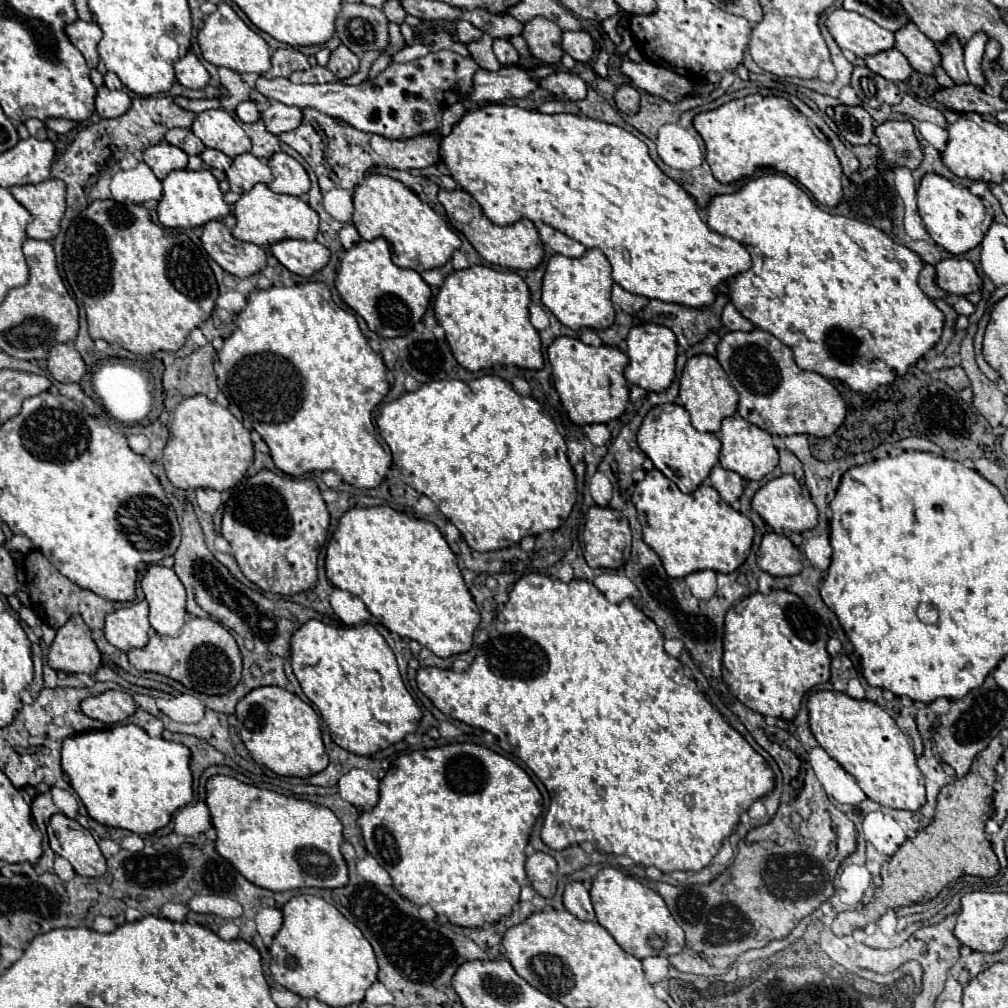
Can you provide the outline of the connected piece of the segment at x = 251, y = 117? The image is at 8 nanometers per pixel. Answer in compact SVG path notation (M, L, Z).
M250 100L240 102L240 104L236 106L236 114L238 114L238 118L240 118L242 122L246 122L246 124L252 124L252 122L256 122L256 120L260 118L258 106L256 106L254 102L250 102Z

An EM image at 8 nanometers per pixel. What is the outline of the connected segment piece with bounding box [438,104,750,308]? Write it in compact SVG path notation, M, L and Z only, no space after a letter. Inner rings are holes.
M486 104L482 108L466 112L452 126L452 132L448 136L442 136L438 142L440 142L440 150L438 150L440 160L446 164L454 182L460 184L482 206L484 214L494 224L510 226L510 224L518 222L520 218L528 218L532 222L542 220L544 224L550 224L552 228L558 228L560 232L566 232L566 236L578 240L586 248L600 248L612 264L614 282L620 284L624 290L628 290L632 294L640 294L640 296L646 296L646 298L656 298L656 300L662 300L662 302L676 302L676 304L686 304L686 306L692 306L692 308L700 308L700 306L706 306L706 304L714 302L718 284L722 284L728 278L736 276L738 272L744 272L746 268L750 268L750 254L746 252L746 248L740 242L710 230L702 222L702 218L696 210L694 198L680 184L676 184L672 178L668 178L650 158L648 146L642 140L638 140L634 134L626 132L624 128L618 128L614 124L606 124L606 122L600 122L600 120L592 120L592 118L586 118L586 116L576 116L576 114L542 114L538 110L524 110L524 108L518 108L518 106Z

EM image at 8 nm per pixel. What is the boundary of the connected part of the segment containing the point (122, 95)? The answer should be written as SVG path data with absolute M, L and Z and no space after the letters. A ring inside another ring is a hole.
M102 86L96 94L96 112L100 118L118 118L130 108L130 96L124 90L108 90Z

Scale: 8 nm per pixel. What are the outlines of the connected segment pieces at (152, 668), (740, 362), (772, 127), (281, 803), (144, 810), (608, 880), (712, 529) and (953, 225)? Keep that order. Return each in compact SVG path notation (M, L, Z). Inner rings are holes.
M192 618L184 622L180 636L150 632L150 640L144 648L128 650L128 660L138 670L170 676L202 694L230 692L238 684L242 672L242 656L234 636L212 618Z
M760 328L724 334L716 358L740 394L738 414L768 434L782 438L792 434L826 438L832 436L846 418L846 402L836 386L818 372L798 368L792 350Z
M752 94L730 100L716 110L694 116L694 128L706 144L706 162L722 184L732 184L742 176L750 176L756 168L768 166L798 180L822 206L832 208L842 198L842 166L834 148L814 136L808 118L786 98Z
M222 774L208 778L206 804L218 834L218 854L226 856L252 884L284 892L308 886L340 888L348 882L348 868L340 854L342 822L330 808L250 786Z
M120 724L106 730L72 734L62 744L62 770L70 778L70 786L84 802L88 814L112 828L124 828L134 834L152 834L164 828L172 814L192 800L192 774L188 768L190 750L164 738L152 738L136 724Z
M612 866L602 868L592 880L590 898L598 924L612 934L624 952L636 956L638 960L648 956L672 956L684 948L684 930L672 918L662 896L622 870Z
M652 468L646 472L646 478L636 484L632 502L638 510L644 542L660 556L668 576L684 578L690 572L706 568L730 574L744 564L752 548L752 520L728 506L712 486L702 484L692 494L684 494L660 470Z
M926 174L918 186L918 212L930 234L930 238L946 248L950 254L966 254L976 248L986 230L992 224L992 216L984 208L982 200L964 186L954 186L948 178L938 174Z

